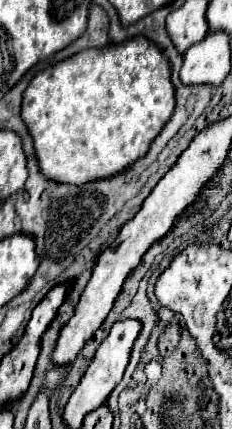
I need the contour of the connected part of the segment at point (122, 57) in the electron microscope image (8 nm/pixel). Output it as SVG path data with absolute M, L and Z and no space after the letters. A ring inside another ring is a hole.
M133 37L103 49L85 49L61 63L37 73L23 93L21 117L33 137L39 169L57 183L83 185L95 179L113 177L143 157L175 109L171 67L161 49L145 39Z

